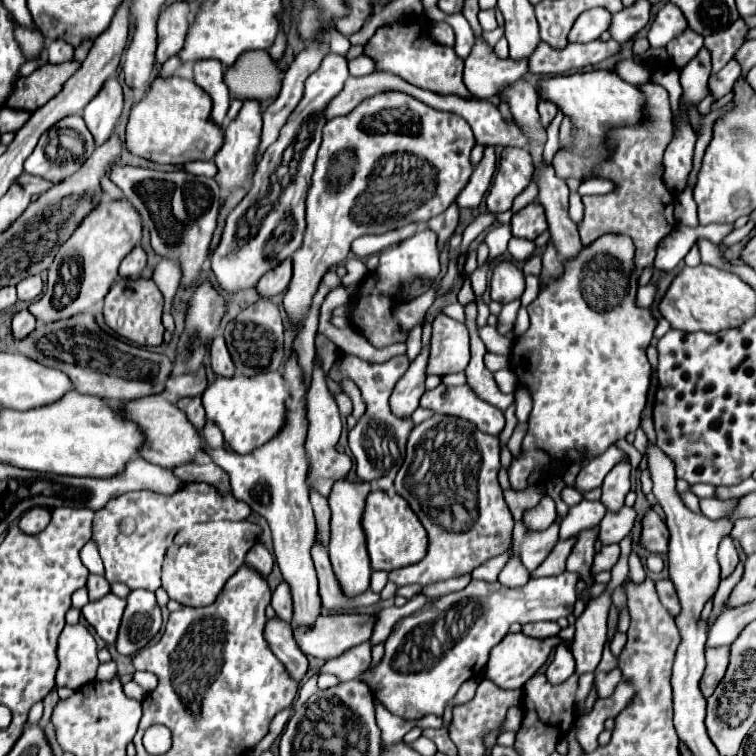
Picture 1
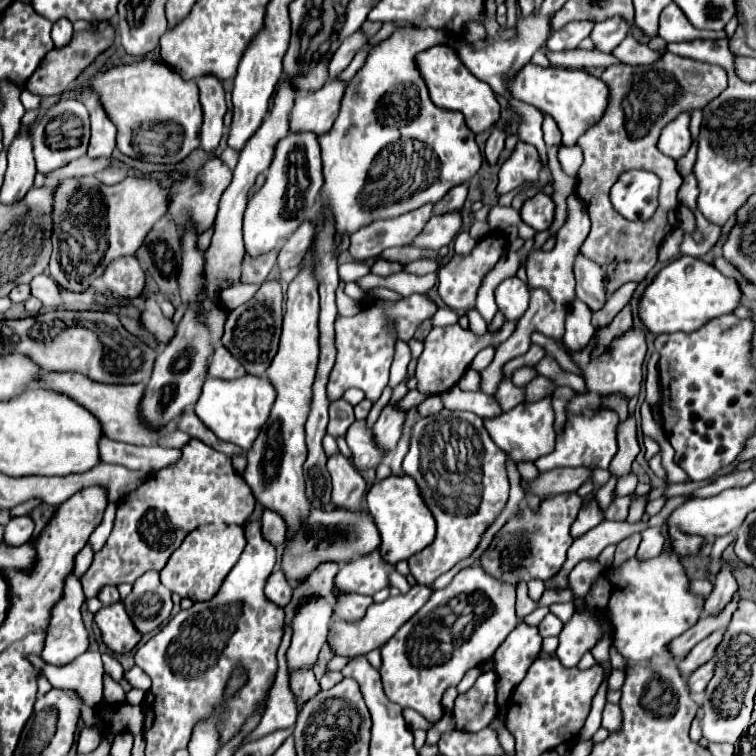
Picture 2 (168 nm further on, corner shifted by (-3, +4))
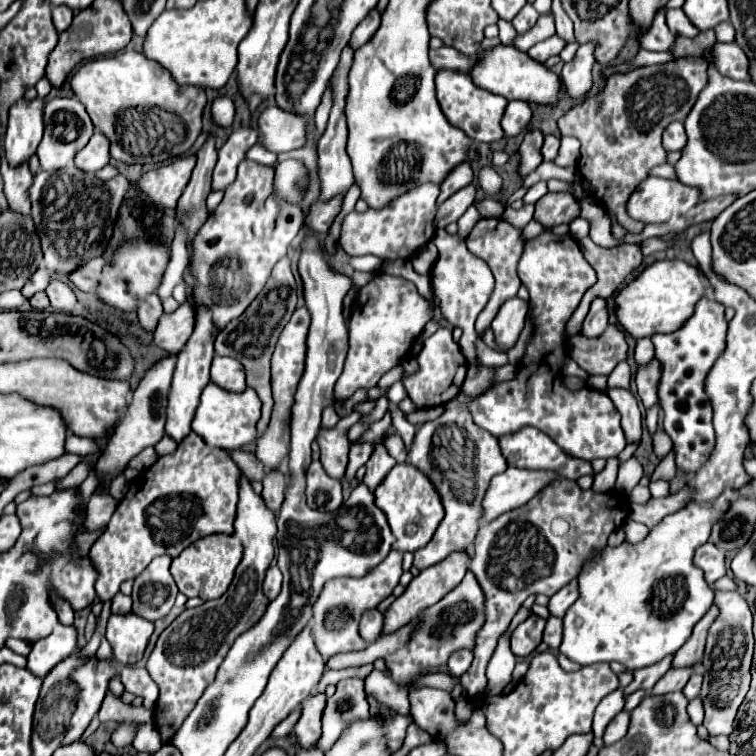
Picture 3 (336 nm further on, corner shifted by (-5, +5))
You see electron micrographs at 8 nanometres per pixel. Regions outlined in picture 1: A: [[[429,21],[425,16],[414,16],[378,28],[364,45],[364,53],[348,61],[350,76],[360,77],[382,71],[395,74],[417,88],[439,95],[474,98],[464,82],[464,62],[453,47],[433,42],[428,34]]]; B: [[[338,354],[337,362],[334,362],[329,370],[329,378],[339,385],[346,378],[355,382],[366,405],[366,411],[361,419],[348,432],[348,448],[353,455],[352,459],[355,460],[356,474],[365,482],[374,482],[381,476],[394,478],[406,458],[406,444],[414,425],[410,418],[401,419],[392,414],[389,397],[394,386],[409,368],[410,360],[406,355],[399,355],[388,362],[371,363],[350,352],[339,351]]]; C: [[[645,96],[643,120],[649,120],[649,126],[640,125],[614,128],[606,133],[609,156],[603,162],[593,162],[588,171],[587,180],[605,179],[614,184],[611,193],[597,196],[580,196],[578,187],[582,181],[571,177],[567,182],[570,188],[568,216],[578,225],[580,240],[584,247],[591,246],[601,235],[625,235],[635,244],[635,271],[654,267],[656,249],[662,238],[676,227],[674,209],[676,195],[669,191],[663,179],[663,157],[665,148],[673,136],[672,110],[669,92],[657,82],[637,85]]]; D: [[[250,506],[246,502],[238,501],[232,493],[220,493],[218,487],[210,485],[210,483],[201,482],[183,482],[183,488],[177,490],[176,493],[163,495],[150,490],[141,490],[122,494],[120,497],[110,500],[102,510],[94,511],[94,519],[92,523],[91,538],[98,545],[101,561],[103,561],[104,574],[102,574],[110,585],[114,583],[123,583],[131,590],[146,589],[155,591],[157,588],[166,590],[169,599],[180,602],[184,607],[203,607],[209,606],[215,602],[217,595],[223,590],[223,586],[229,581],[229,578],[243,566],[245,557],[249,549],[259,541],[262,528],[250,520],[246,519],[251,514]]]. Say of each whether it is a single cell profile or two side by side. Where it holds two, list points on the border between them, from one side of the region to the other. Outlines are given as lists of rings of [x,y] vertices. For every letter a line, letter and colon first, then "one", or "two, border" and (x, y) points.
A: two, border (363, 53), (370, 55), (374, 59), (378, 70)
B: one
C: two, border (582, 197), (583, 217), (577, 224)
D: two, border (246, 519), (209, 520), (183, 528), (174, 537), (163, 556), (160, 578), (162, 585)

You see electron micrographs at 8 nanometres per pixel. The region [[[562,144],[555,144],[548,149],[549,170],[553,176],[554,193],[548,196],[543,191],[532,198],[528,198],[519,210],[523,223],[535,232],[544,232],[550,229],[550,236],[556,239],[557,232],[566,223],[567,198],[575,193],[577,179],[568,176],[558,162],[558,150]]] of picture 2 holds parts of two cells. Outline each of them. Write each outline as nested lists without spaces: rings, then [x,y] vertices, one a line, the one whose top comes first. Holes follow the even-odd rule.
[[[555,144],[548,149],[548,163],[549,170],[553,176],[554,193],[552,193],[552,201],[555,205],[554,219],[550,226],[550,236],[556,239],[557,232],[560,231],[562,225],[566,223],[567,217],[567,198],[575,193],[577,186],[577,179],[575,177],[568,176],[564,173],[564,170],[558,162],[558,150],[562,148],[562,144]]]
[[[543,191],[538,192],[532,198],[528,198],[519,210],[523,223],[535,232],[548,230],[554,219],[555,205],[551,196]]]

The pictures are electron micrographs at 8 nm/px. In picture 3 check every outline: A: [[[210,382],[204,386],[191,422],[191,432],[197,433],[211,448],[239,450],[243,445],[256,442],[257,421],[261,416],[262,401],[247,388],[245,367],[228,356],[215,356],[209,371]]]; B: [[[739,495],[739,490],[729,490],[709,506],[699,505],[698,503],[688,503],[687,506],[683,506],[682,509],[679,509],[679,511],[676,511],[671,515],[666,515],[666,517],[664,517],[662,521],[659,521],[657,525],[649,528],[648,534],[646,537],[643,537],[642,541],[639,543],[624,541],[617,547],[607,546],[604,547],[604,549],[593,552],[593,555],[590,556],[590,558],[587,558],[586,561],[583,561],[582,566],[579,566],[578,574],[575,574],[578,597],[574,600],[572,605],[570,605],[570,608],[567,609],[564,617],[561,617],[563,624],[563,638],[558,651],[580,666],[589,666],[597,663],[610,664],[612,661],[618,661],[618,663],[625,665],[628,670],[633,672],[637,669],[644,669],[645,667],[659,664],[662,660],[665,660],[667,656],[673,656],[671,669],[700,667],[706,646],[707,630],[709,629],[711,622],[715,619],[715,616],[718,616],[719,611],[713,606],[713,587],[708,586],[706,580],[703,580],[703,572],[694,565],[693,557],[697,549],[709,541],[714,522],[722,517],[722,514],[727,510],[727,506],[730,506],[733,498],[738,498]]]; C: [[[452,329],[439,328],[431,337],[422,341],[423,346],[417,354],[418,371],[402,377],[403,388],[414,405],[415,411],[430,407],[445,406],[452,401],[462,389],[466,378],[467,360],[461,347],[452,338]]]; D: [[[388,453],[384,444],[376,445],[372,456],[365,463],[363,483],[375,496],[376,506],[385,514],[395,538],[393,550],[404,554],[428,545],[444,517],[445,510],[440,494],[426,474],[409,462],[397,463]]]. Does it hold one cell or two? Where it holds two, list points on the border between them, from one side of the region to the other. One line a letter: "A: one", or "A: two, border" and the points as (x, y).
A: two, border (210, 382), (229, 392), (240, 392), (247, 388)
B: two, border (713, 606), (697, 621), (688, 639), (673, 655)
C: one
D: two, border (397, 464), (385, 475), (373, 494)

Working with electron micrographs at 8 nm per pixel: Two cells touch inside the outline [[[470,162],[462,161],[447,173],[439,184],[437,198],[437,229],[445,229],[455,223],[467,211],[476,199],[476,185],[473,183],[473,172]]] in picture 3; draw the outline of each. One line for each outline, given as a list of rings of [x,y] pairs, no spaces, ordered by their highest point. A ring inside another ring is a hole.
[[[468,160],[462,161],[454,169],[451,169],[450,173],[447,173],[444,181],[439,184],[437,206],[440,206],[446,199],[449,199],[450,196],[457,193],[459,189],[463,189],[469,183],[473,183],[473,172],[470,165]]]
[[[469,183],[463,189],[446,199],[437,206],[435,224],[437,229],[445,229],[450,223],[455,223],[467,211],[476,199],[476,185]]]

